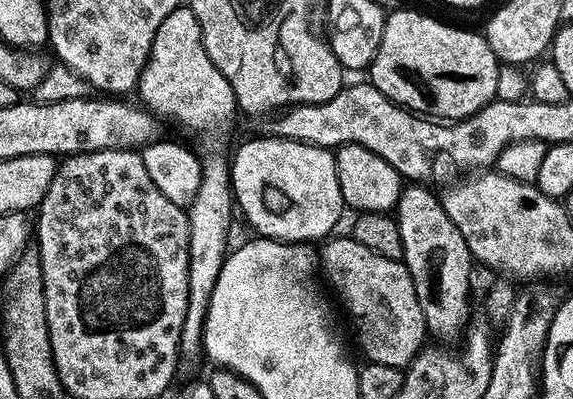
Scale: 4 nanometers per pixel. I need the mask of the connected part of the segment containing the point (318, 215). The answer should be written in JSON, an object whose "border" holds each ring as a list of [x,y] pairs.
{"border":[[[264,135],[264,137],[255,137],[252,141],[247,141],[239,150],[236,151],[235,157],[230,158],[231,166],[231,191],[233,194],[234,204],[243,212],[243,217],[256,230],[254,231],[260,237],[270,237],[272,241],[289,241],[292,243],[315,243],[318,237],[326,238],[328,235],[336,232],[335,224],[342,219],[345,214],[343,196],[341,187],[337,183],[337,167],[335,166],[335,155],[330,149],[323,149],[320,145],[306,145],[303,141],[290,141],[284,137],[273,137]]]}

